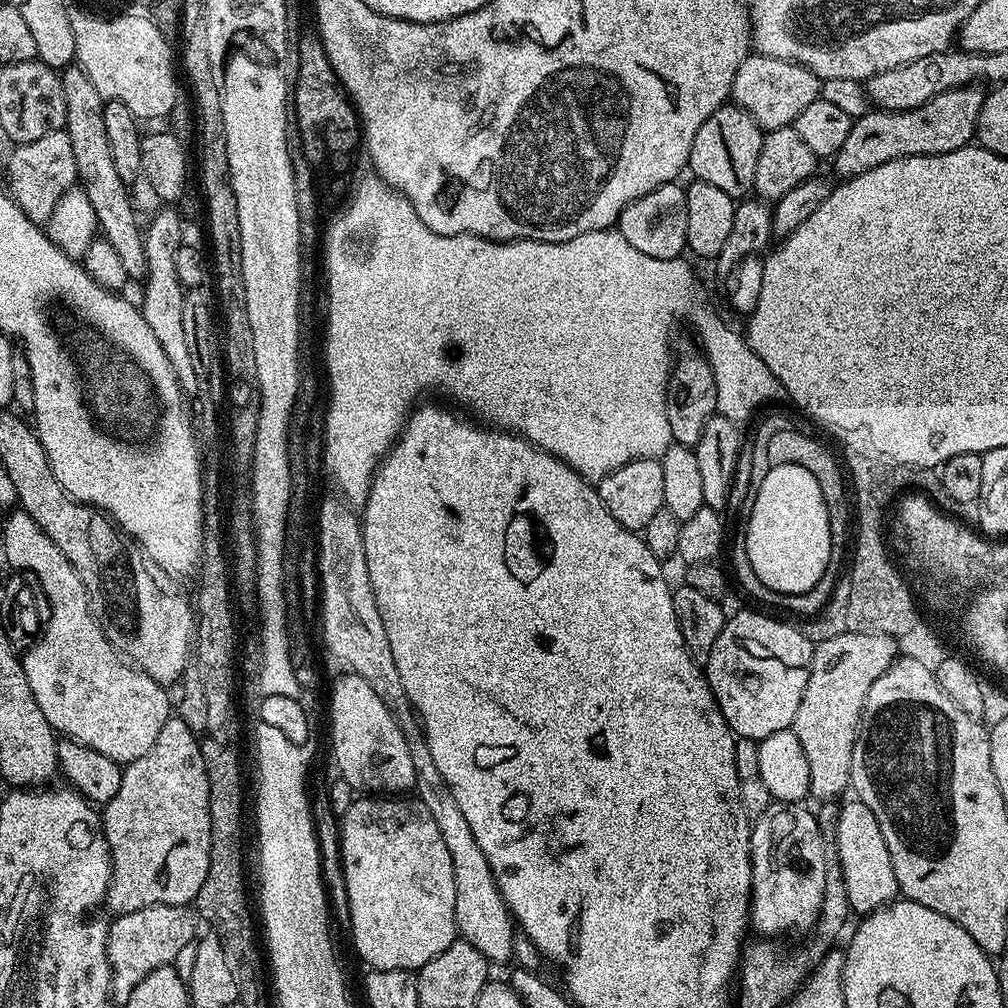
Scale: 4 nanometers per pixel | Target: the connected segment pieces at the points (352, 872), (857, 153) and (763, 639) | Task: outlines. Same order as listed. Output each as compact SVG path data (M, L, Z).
M372 794L367 797L369 800L356 800L339 821L340 829L340 854L341 862L344 865L344 876L346 894L348 895L350 928L352 928L352 940L356 943L356 952L369 965L369 969L375 970L418 970L430 958L442 954L446 946L450 946L452 941L457 939L456 919L454 918L454 866L450 866L450 850L446 850L446 842L442 842L442 834L438 831L438 826L434 822L434 817L430 815L430 810L420 799L411 798L381 798Z
M965 86L951 88L918 106L914 110L905 112L886 112L883 110L869 110L864 116L855 117L850 126L850 135L846 142L842 142L842 150L831 161L832 168L840 175L841 181L852 180L858 174L866 174L866 170L874 170L886 162L894 162L898 158L907 156L941 156L959 148L969 147L976 135L978 114L984 105L985 89L980 86Z
M740 612L725 619L722 634L718 634L718 642L714 642L714 650L708 655L706 675L710 690L737 737L759 742L770 734L778 734L778 730L791 728L794 714L798 714L798 702L802 702L810 678L813 647L795 623L783 624L760 612Z

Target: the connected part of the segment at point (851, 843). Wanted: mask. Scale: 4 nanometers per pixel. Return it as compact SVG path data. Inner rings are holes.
M855 798L849 799L849 804L846 802L840 804L840 817L838 818L838 826L836 827L836 839L834 841L834 847L836 847L835 859L840 865L842 870L842 878L846 882L846 894L848 895L848 906L853 913L860 912L859 914L867 914L875 912L877 908L885 907L897 899L898 889L896 886L896 879L894 878L894 862L890 862L890 850L886 846L886 838L882 838L882 830L878 826L878 818L874 818L874 810L870 810L870 806L866 806L862 801Z

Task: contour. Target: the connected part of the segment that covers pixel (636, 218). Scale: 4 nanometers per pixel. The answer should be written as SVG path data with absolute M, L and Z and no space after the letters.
M680 182L663 184L658 190L650 190L650 194L642 194L630 206L622 210L618 221L618 231L630 246L642 250L642 254L650 254L650 258L663 260L679 260L685 255L688 239L686 238L686 188Z

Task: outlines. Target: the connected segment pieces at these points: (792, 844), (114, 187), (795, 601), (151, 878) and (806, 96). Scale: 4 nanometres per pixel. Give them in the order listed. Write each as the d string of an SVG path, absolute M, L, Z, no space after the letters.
M774 802L752 824L752 899L750 901L750 928L760 938L780 938L787 932L815 929L822 910L826 890L826 870L829 859L824 858L826 841L822 838L815 811L807 812L800 804Z
M79 66L63 69L60 81L66 94L66 122L64 128L70 134L70 146L74 146L76 175L86 198L90 200L97 216L99 231L103 239L118 250L126 274L137 282L148 275L146 250L144 249L144 232L142 224L136 221L136 208L132 205L129 185L118 178L118 169L114 166L114 157L110 154L110 141L106 139L106 118L104 105L106 100L100 96L90 78Z
M780 428L768 440L768 445L765 446L764 452L768 455L767 463L774 464L794 464L801 463L808 467L810 474L814 474L814 478L818 482L818 486L822 490L822 498L828 507L828 519L832 522L832 539L836 541L833 543L830 550L830 558L828 559L828 568L822 574L822 578L818 578L818 582L814 582L814 586L810 586L810 590L799 592L793 596L787 596L784 592L775 592L770 590L770 586L766 586L754 574L754 570L750 566L750 558L744 549L743 539L736 538L736 541L731 541L730 552L732 548L732 568L736 571L736 580L753 596L756 600L761 600L764 604L773 604L776 608L781 608L784 612L793 612L797 618L809 618L815 616L822 611L826 606L831 594L835 589L835 584L838 578L835 575L837 560L840 559L841 547L837 543L842 538L845 529L845 511L844 503L841 503L843 496L841 496L840 476L837 476L836 468L833 467L832 460L829 456L821 451L821 441L819 439L811 440L804 432L799 432L796 428Z
M169 715L162 726L154 746L142 758L123 765L122 786L118 794L103 805L102 823L108 853L112 855L112 880L108 883L106 908L121 916L146 906L188 906L195 901L206 870L210 870L210 782L206 762L202 758L200 741L196 733L186 726L179 715Z
M750 54L734 74L731 99L737 108L745 108L761 129L786 128L795 125L798 114L820 99L821 79L808 68L789 60Z

